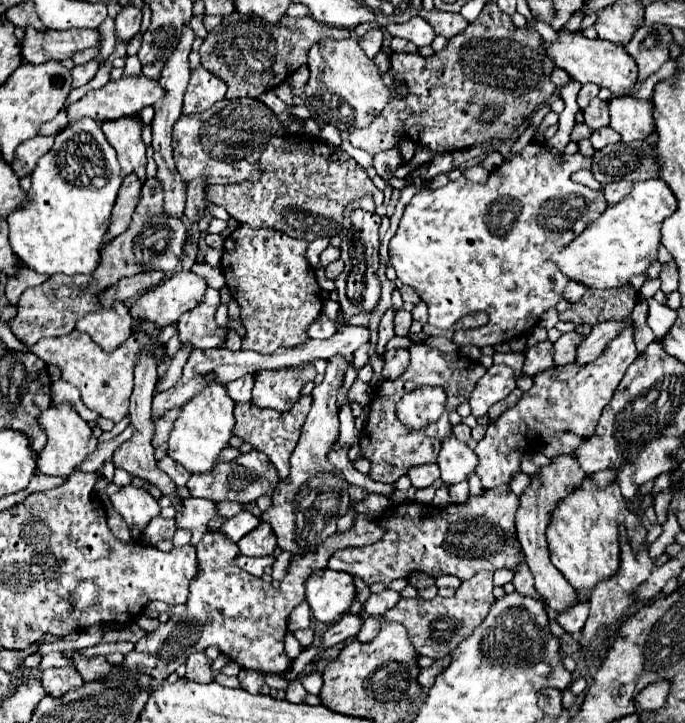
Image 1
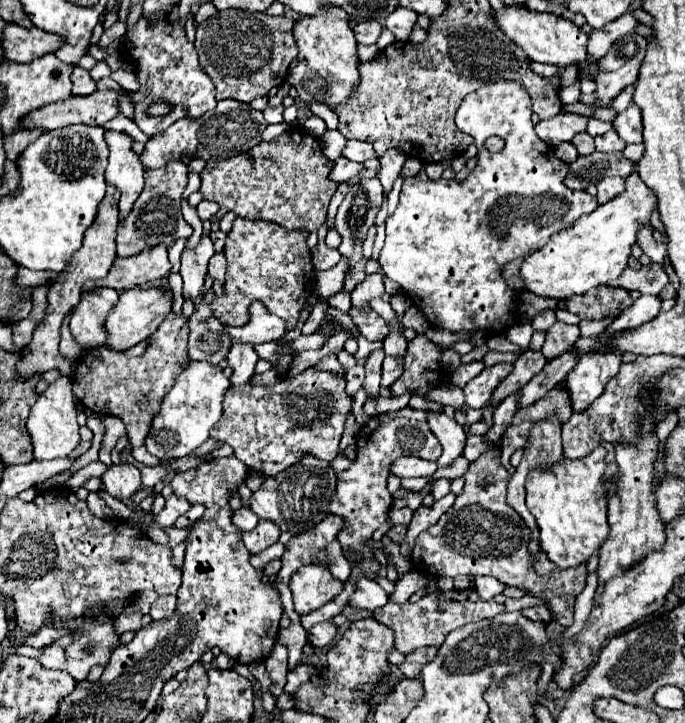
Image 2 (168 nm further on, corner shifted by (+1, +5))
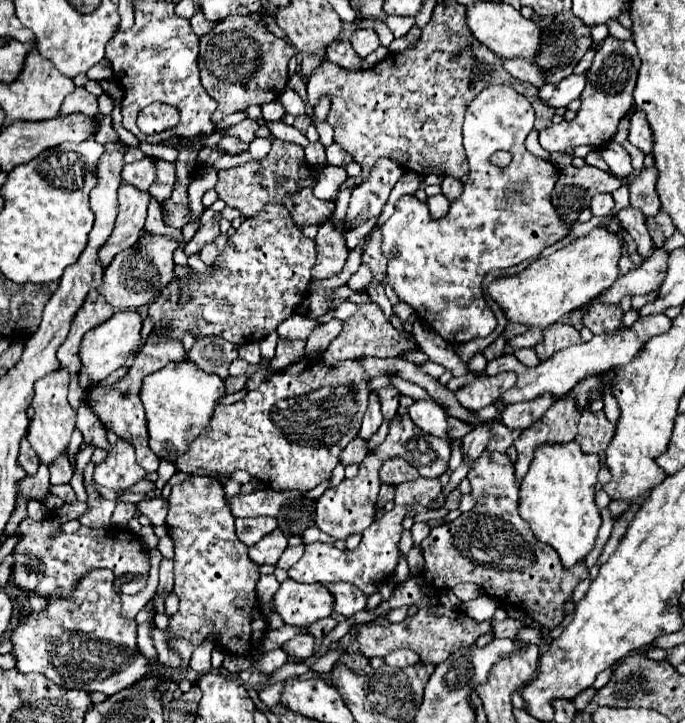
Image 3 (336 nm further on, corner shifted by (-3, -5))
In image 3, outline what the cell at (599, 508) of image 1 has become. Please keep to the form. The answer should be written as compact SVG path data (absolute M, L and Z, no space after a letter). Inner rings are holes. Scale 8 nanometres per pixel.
M576 441L562 445L540 445L534 451L530 469L520 485L520 517L530 525L534 537L554 547L564 567L582 561L594 547L602 525L594 503L594 485L600 471L600 457L580 451Z

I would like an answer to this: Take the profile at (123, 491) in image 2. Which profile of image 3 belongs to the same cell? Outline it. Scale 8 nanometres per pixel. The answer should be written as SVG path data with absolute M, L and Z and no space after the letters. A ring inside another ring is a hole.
M118 439L108 451L106 459L94 469L94 483L98 487L108 487L114 491L130 489L136 481L140 481L146 471L134 459L134 447L128 439Z

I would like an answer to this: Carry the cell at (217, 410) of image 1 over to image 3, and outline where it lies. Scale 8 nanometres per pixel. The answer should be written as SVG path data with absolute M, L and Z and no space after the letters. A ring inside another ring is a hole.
M188 359L180 363L168 363L160 371L146 375L146 379L142 381L140 397L148 419L150 449L160 459L176 461L178 455L186 453L192 439L206 431L218 399L222 399L224 395L224 381L214 373L202 371L200 367L196 367L196 363L190 363Z

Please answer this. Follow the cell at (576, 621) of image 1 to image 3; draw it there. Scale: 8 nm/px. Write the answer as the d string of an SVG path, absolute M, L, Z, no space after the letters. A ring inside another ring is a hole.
M504 619L504 621L490 621L490 633L494 637L514 637L518 633L518 629L522 629L524 625L520 621L514 621L514 619Z

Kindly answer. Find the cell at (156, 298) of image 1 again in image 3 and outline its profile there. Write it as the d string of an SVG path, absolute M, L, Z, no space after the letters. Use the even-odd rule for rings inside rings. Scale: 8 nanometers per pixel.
M118 311L112 315L110 321L94 327L94 331L88 331L82 337L82 347L80 347L80 387L88 389L90 381L92 385L100 383L104 377L108 377L112 371L120 369L128 355L138 347L140 343L140 329L142 329L142 319L136 311Z

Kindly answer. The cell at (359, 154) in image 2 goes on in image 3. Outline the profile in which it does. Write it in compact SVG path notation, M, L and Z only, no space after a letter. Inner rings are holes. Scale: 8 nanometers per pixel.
M332 143L332 145L326 147L326 159L328 159L330 165L348 165L348 163L352 163L350 153L346 153L346 151L344 151L342 147L338 147L336 143Z

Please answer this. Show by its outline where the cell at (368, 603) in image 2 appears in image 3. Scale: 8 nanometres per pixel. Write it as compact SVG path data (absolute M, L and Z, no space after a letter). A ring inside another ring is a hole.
M324 583L324 585L334 597L334 611L338 615L352 617L354 613L366 607L366 595L352 583Z

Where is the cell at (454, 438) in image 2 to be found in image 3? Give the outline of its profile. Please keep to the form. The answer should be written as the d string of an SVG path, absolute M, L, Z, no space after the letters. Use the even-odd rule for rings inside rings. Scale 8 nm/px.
M416 399L408 407L408 415L414 421L416 427L420 427L424 433L436 435L436 437L446 437L446 415L438 407L438 403L430 399Z

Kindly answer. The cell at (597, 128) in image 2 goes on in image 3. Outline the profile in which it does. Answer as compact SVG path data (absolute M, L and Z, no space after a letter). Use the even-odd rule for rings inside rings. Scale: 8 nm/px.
M624 141L622 147L630 153L630 157L632 157L632 165L634 165L634 171L640 171L640 169L642 169L642 163L644 163L644 153L642 153L638 147L634 147L630 141Z

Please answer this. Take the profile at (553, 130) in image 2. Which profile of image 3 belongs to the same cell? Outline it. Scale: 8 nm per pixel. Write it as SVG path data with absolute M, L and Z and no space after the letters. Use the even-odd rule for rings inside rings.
M608 35L598 49L588 75L586 75L586 87L580 95L580 111L572 121L562 121L558 125L550 125L540 131L540 145L546 151L566 151L568 147L578 147L578 145L590 145L594 149L602 149L616 133L616 127L620 119L628 113L632 107L632 91L636 85L640 69L640 59L638 51L632 41L620 41L612 35Z

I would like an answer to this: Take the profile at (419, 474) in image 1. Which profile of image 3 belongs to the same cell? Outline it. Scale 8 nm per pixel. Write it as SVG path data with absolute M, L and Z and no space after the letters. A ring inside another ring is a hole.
M390 457L384 461L380 469L380 479L388 485L396 485L396 483L418 479L418 471L410 463L406 463L402 457Z

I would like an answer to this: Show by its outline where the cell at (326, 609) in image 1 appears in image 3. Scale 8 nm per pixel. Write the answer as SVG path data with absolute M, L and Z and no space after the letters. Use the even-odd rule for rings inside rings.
M286 579L280 583L278 591L272 597L274 611L282 617L286 625L302 627L310 625L322 617L330 617L334 597L320 583L298 583Z

